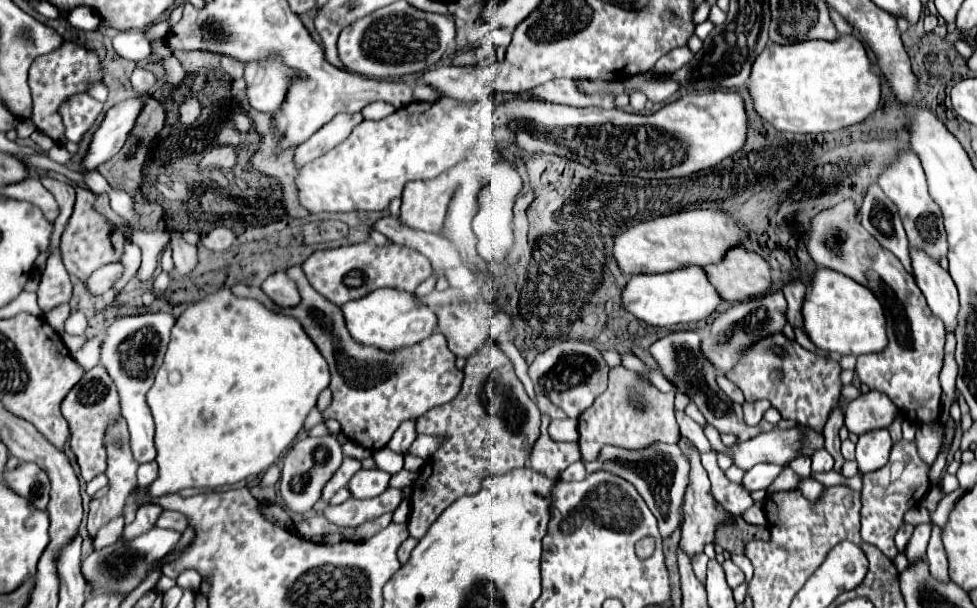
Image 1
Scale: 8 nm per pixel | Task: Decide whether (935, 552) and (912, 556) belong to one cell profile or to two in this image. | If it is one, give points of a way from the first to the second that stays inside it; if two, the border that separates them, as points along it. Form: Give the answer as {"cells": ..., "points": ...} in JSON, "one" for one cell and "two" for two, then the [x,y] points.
{"cells":"two","points":[[926,560],[926,550],[930,539],[932,524]]}

